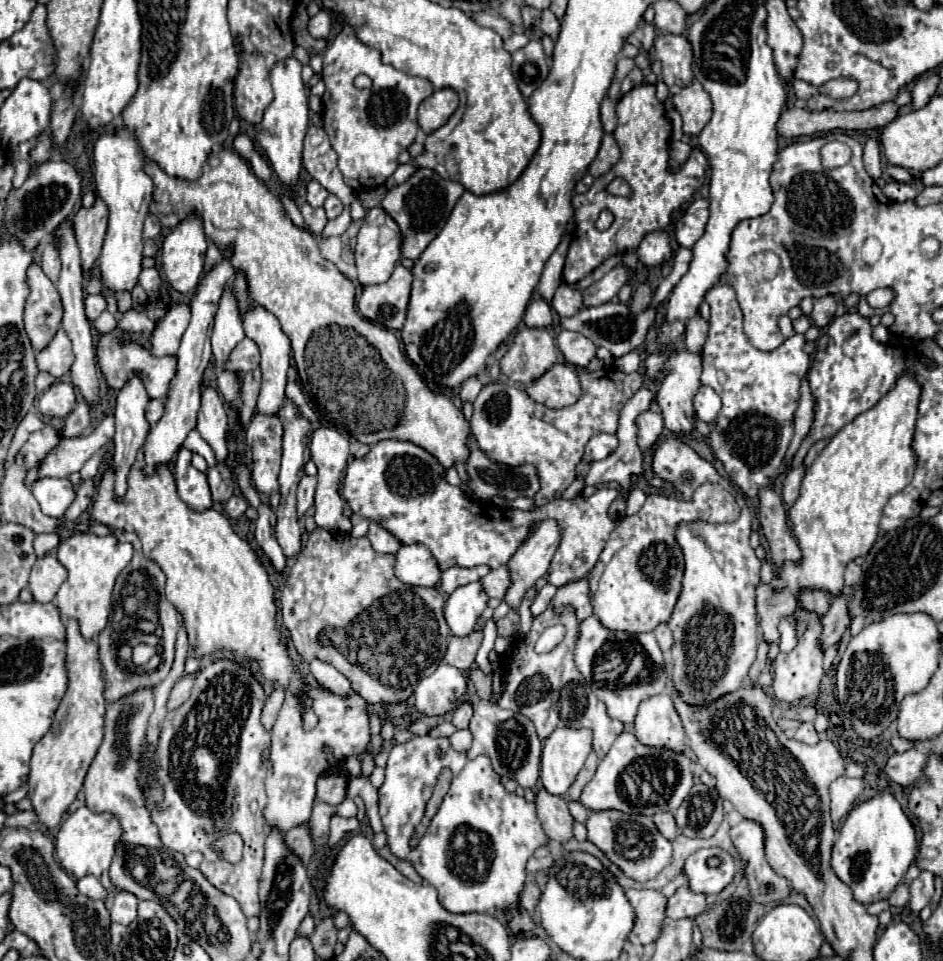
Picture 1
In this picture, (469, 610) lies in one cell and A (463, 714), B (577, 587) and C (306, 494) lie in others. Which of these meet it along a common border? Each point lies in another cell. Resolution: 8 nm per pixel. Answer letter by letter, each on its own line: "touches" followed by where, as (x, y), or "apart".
A: apart
B: apart
C: apart

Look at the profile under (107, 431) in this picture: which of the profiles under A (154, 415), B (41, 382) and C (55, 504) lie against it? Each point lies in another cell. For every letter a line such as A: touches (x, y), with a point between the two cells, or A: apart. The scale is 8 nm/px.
A: apart
B: apart
C: touches (53, 477)

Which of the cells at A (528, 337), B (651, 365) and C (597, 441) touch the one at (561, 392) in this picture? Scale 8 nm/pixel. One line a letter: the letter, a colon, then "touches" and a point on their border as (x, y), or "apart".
A: touches (542, 374)
B: apart
C: apart

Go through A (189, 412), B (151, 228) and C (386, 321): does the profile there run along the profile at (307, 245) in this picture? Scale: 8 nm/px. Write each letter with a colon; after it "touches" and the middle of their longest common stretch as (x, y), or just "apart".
A: touches (231, 261)
B: touches (158, 219)
C: touches (370, 319)

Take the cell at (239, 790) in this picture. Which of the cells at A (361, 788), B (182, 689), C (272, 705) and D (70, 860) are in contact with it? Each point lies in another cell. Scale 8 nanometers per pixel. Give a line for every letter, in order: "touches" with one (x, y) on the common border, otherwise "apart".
A: apart
B: touches (188, 696)
C: touches (261, 715)
D: apart

